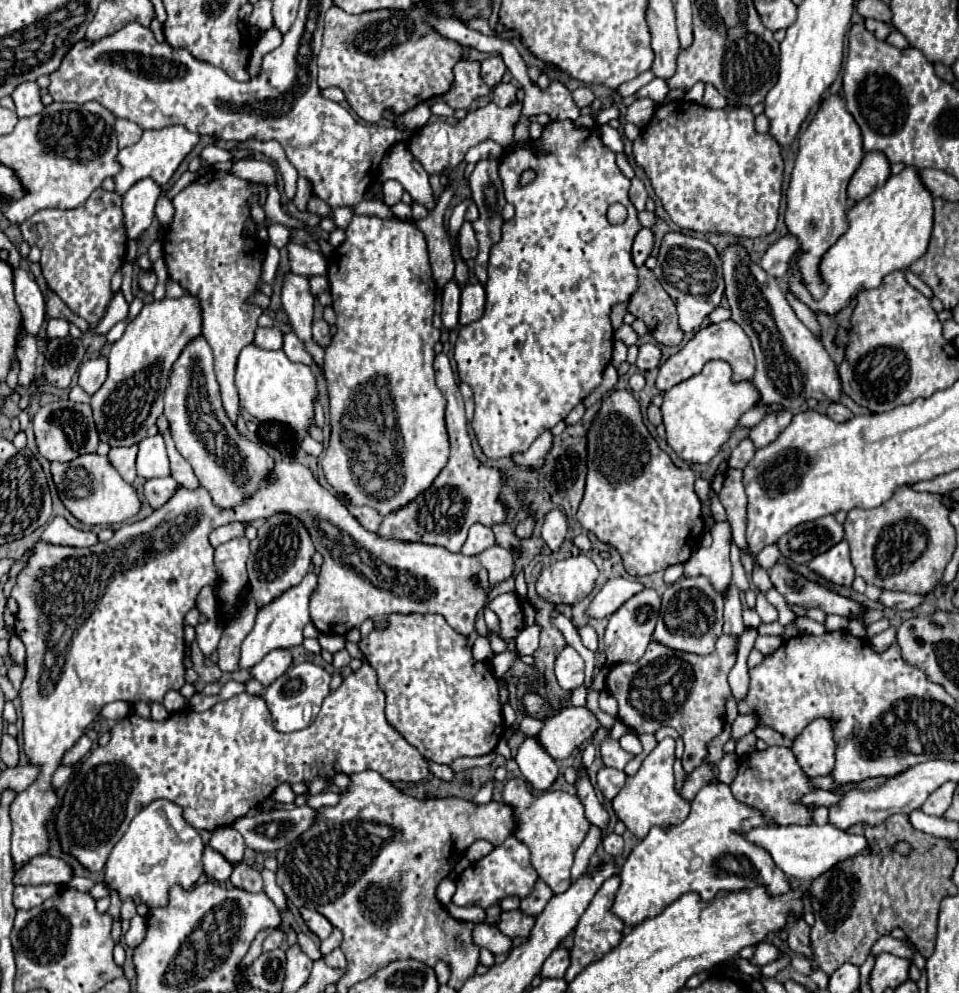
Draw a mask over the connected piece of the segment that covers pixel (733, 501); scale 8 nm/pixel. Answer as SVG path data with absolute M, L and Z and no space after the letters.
M728 469L724 487L720 491L720 501L728 513L728 523L732 527L732 539L740 549L748 551L746 545L746 493L742 485L742 471Z

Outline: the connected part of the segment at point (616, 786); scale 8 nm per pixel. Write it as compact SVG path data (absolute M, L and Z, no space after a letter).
M602 767L598 773L598 789L608 801L612 801L618 795L618 791L624 787L624 781L626 781L626 775L618 769Z

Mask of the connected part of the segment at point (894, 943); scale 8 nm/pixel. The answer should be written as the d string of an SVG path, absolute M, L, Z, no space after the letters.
M890 935L880 937L880 939L872 945L870 955L878 957L878 955L882 955L882 953L892 953L892 955L898 955L898 957L904 957L904 959L912 959L912 947L910 947L910 943L900 941L900 939L894 939L894 937L890 937Z

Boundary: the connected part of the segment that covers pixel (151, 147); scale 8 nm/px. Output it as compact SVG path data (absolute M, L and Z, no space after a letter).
M172 125L172 127L164 127L164 129L152 129L152 131L144 131L140 141L136 145L124 147L118 151L116 161L120 163L120 173L114 177L114 193L116 195L124 195L134 183L138 183L140 179L154 179L160 187L168 185L170 177L174 175L174 171L178 169L178 165L184 161L184 157L190 153L190 149L198 143L200 135L180 127L180 125Z

